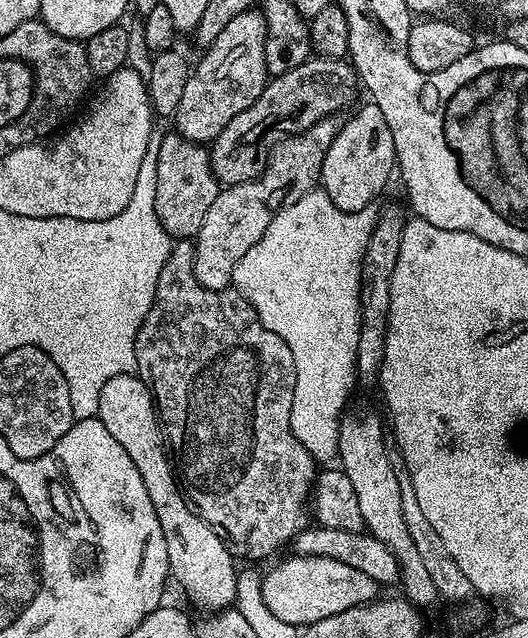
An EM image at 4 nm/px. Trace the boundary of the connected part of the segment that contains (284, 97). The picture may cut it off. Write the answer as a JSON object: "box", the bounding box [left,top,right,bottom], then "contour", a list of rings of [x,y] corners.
{"box":[209,55,357,185],"contour":[[[312,55],[310,60],[301,62],[301,66],[285,74],[271,76],[261,98],[257,98],[257,102],[253,102],[249,110],[241,110],[241,114],[237,114],[233,122],[229,122],[229,126],[225,126],[225,130],[221,130],[221,134],[217,134],[217,138],[209,145],[213,174],[219,179],[220,185],[244,184],[250,180],[256,180],[261,170],[265,170],[267,160],[279,141],[287,139],[288,136],[294,136],[297,132],[309,130],[317,122],[339,114],[335,112],[341,111],[354,98],[355,84],[357,88],[355,69],[346,59],[334,60],[316,55]]]}

